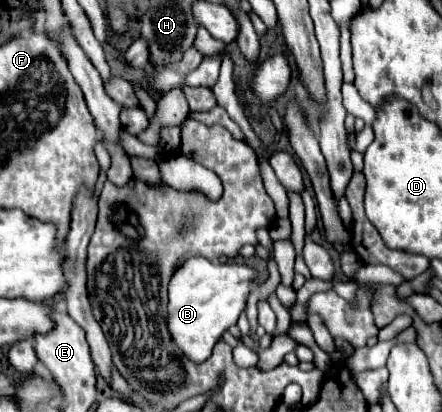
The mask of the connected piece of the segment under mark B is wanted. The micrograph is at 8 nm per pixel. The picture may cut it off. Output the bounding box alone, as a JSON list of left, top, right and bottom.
[167,257,257,363]

